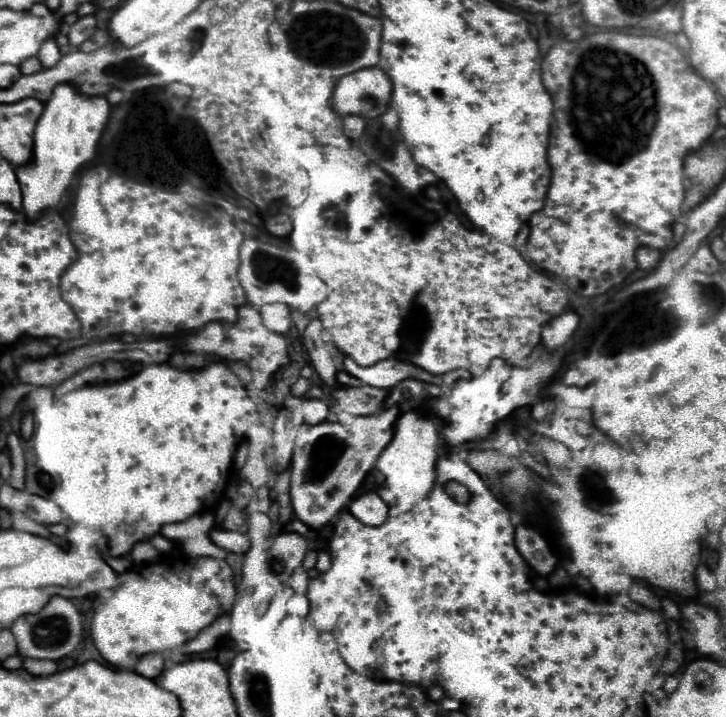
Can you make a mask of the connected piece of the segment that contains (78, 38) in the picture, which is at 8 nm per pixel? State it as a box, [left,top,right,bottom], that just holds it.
[68,15,96,49]

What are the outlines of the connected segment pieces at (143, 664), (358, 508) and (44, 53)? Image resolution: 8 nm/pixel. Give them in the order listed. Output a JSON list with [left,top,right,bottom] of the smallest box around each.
[[134,653,164,679],[348,491,388,525],[38,39,60,69]]

